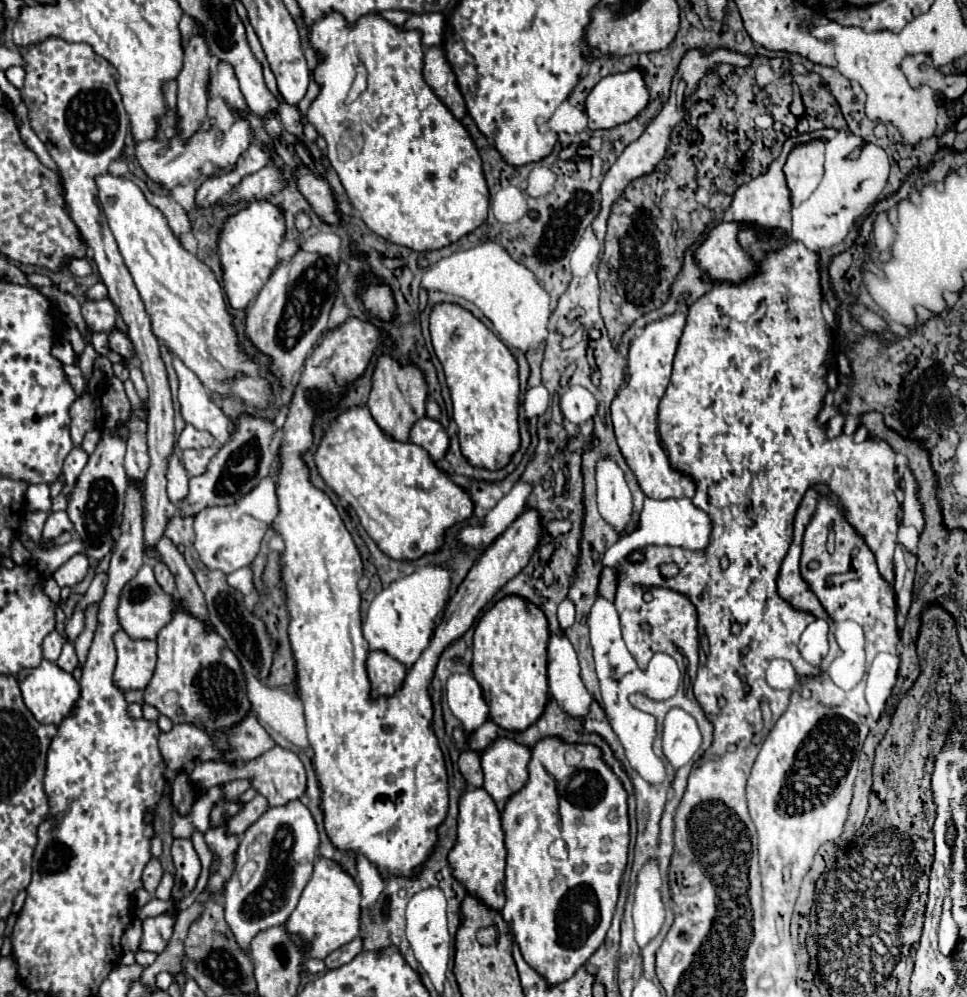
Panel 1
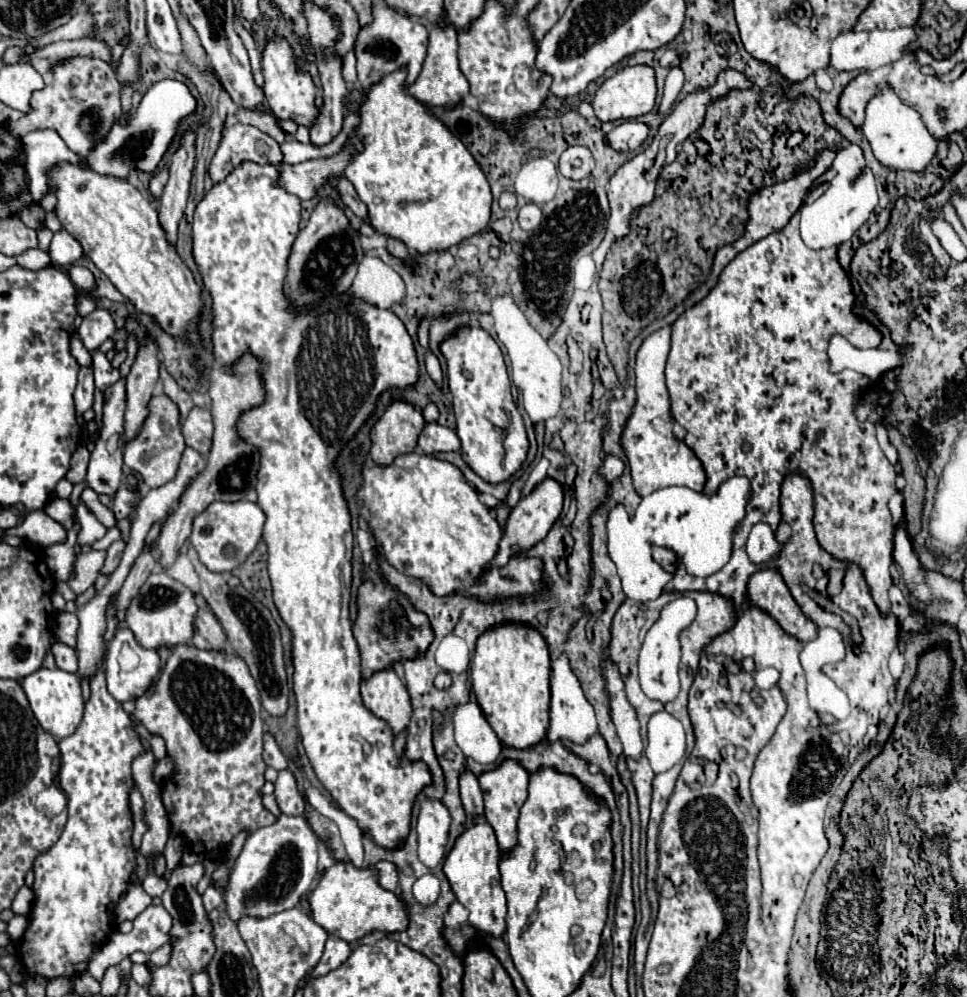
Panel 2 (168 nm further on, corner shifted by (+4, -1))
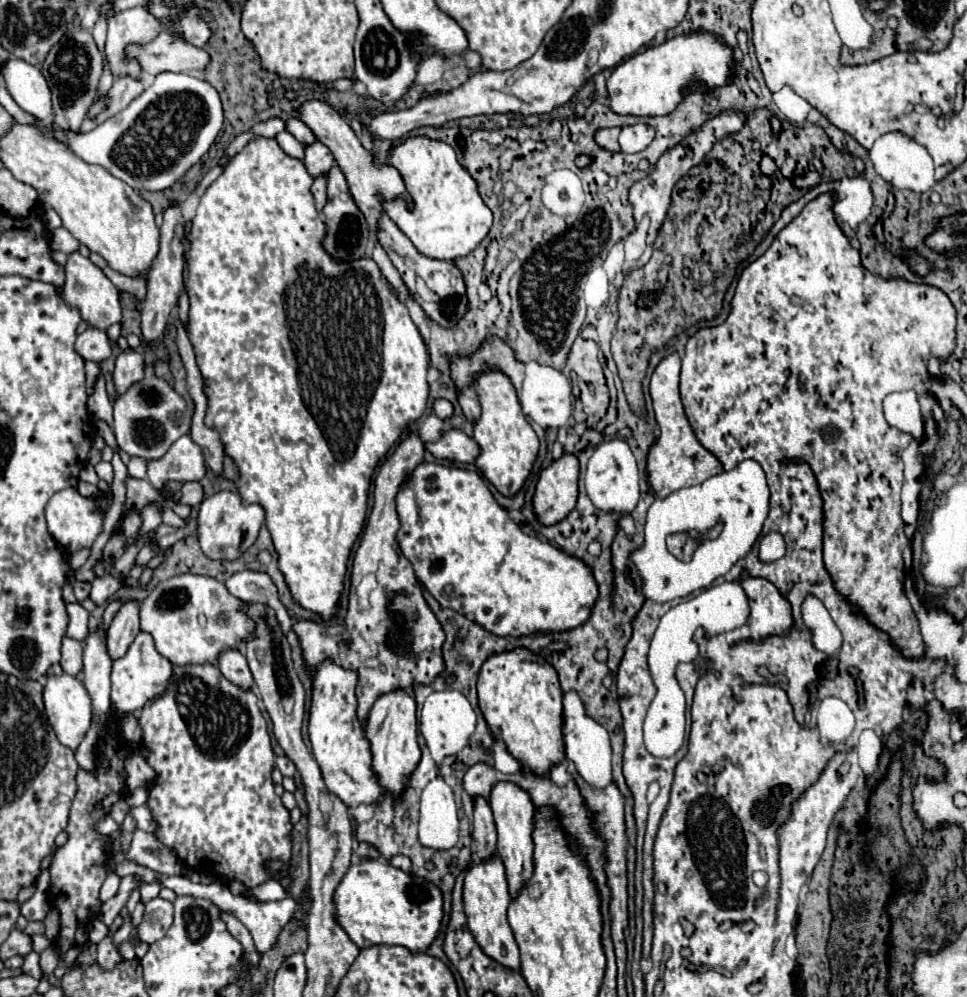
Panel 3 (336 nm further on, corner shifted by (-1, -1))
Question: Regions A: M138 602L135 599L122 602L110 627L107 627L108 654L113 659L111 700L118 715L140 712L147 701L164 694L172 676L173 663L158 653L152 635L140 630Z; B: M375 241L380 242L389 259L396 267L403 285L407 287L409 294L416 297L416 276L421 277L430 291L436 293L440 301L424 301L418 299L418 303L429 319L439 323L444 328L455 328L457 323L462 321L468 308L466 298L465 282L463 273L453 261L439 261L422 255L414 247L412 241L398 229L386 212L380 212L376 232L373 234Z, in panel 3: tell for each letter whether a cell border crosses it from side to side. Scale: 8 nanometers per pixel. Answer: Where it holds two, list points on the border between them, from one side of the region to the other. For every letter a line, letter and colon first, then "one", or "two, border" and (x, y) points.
A: two, border (140, 630), (125, 652), (113, 660)
B: one

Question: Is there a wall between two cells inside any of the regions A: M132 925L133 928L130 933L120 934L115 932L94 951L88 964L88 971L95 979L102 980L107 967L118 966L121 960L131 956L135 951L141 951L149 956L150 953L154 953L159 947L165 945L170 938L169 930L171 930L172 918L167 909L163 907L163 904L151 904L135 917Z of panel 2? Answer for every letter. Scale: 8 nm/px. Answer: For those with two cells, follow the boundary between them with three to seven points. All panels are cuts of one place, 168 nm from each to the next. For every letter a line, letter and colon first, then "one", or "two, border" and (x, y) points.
A: one

